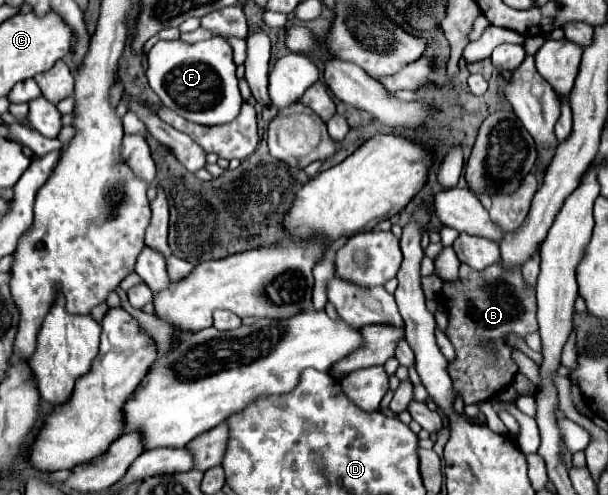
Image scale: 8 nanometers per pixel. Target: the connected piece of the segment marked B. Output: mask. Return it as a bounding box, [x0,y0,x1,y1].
[440,262,538,404]

